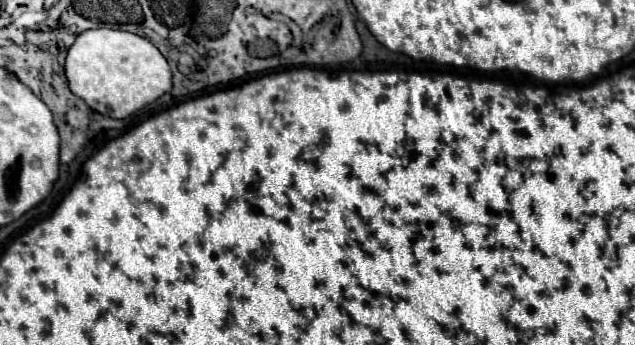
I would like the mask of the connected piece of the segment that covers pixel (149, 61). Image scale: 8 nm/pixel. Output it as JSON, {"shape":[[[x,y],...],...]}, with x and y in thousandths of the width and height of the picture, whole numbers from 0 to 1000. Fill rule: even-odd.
{"shape":[[[176,78],[142,84],[120,107],[104,165],[104,223],[117,275],[176,345],[198,345],[271,258],[271,206],[258,159],[233,113]]]}

